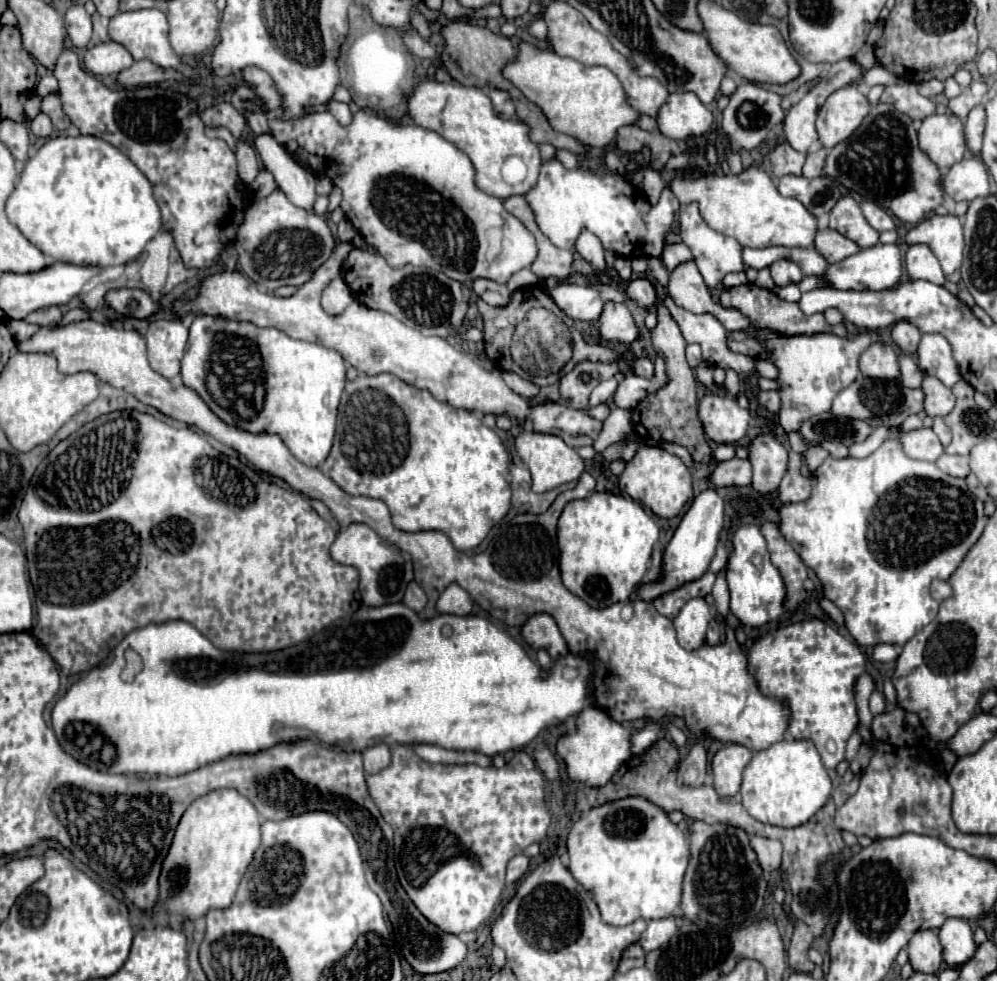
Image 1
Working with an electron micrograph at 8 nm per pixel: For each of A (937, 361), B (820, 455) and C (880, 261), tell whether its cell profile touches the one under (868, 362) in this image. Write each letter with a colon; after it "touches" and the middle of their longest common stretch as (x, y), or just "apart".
A: apart
B: apart
C: apart

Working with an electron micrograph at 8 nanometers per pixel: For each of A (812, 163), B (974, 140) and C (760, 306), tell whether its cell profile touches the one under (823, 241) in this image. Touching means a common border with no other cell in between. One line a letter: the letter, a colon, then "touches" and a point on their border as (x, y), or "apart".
A: apart
B: apart
C: apart

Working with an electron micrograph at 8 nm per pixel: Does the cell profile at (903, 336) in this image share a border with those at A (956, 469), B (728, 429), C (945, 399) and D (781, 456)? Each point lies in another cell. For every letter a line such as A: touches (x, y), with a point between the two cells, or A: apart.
A: apart
B: apart
C: apart
D: apart

